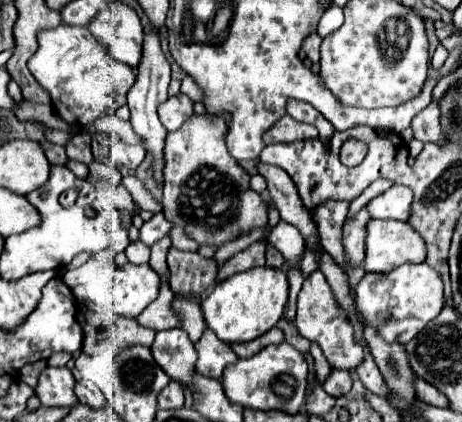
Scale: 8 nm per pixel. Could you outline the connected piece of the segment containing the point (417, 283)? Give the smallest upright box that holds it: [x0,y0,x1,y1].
[356,263,442,345]

